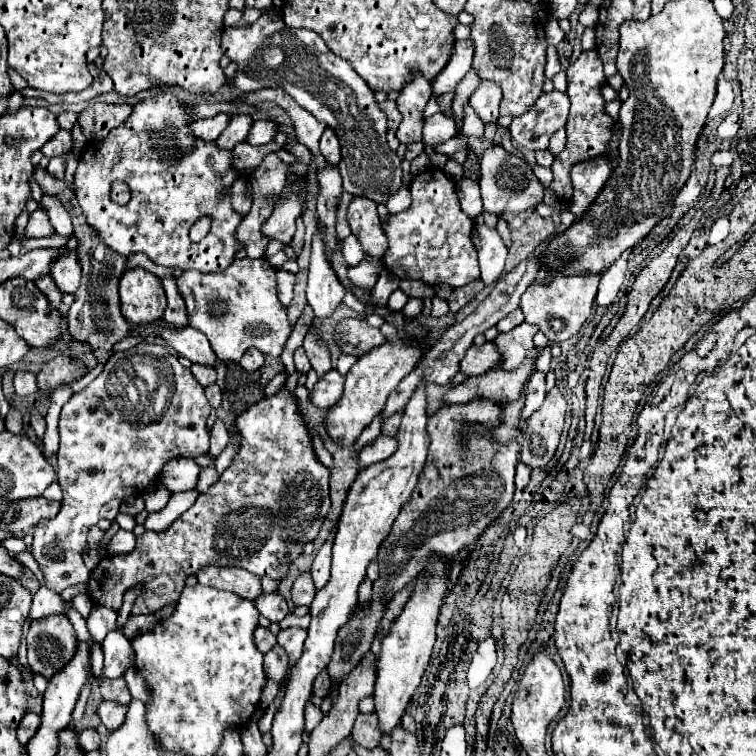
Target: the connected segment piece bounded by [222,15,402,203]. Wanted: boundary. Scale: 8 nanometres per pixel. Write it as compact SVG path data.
M262 15L248 27L226 27L222 49L230 61L238 65L234 83L240 91L282 87L300 107L310 111L338 135L342 145L338 169L344 191L356 197L368 197L376 203L386 203L388 197L400 189L402 161L386 143L388 119L384 111L378 107L366 81L348 61L332 55L314 31L288 29L282 19Z

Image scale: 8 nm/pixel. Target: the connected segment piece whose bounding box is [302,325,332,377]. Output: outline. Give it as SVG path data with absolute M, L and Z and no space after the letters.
M312 325L312 329L306 333L306 339L304 339L304 345L306 349L306 355L312 363L312 367L316 369L316 373L322 377L326 371L332 369L330 365L330 351L328 351L328 345L320 339L320 331L316 329L316 325Z

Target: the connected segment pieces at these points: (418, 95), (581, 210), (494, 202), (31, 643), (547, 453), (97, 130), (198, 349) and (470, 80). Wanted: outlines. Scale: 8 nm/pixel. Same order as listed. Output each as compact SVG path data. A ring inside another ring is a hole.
M414 75L414 79L400 91L398 109L402 113L402 123L396 129L396 137L400 143L420 143L422 127L424 127L424 107L432 95L430 83L422 75Z
M608 159L586 161L586 167L584 163L578 163L572 169L574 197L570 199L570 213L574 213L576 219L582 217L590 209L590 205L602 191L602 185L606 185L610 173L612 173L612 167Z
M492 145L482 153L480 159L482 165L482 175L480 175L480 193L482 193L482 203L488 213L502 215L502 213L520 213L524 209L536 207L542 203L544 197L544 187L532 173L532 169L518 157L508 153L502 145Z
M62 613L32 621L26 639L28 665L44 679L52 679L70 663L78 643L72 623Z
M558 387L546 393L546 399L538 411L526 421L520 461L532 469L544 467L556 453L562 427L564 427L566 401Z
M94 103L78 115L78 123L82 125L82 133L86 135L86 139L106 139L110 129L122 125L130 113L130 105Z
M168 325L160 331L162 339L174 347L176 353L184 355L192 363L202 363L202 365L218 365L218 357L214 355L206 335L192 327L182 327L182 329L170 329Z
M470 69L470 71L464 75L464 79L458 83L458 87L456 87L456 97L454 97L454 101L452 101L452 109L454 109L454 113L458 115L460 125L462 125L462 121L464 121L462 105L466 103L466 99L470 99L470 95L472 95L474 89L478 87L478 83L480 83L478 73L476 73L474 69Z

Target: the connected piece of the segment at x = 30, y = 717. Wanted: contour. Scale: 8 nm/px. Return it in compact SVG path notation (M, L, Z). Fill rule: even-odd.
M26 713L26 715L22 717L20 725L18 725L18 741L20 741L22 745L26 745L26 743L34 737L34 733L38 731L38 727L40 727L40 715L36 715L36 713Z

